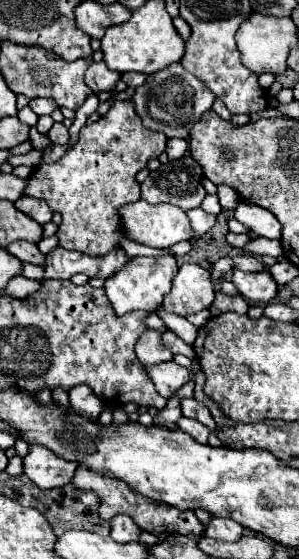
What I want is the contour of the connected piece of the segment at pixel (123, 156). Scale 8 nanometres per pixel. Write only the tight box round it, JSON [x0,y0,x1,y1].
[25,100,167,254]

